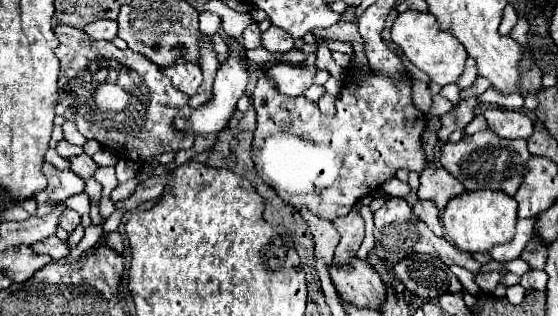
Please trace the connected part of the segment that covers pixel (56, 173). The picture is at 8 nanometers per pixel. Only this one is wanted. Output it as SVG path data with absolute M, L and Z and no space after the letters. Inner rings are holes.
M45 162L43 164L43 174L49 180L49 186L37 194L37 204L47 204L47 202L65 202L69 196L81 194L85 188L85 182L71 170L57 170L53 164Z

